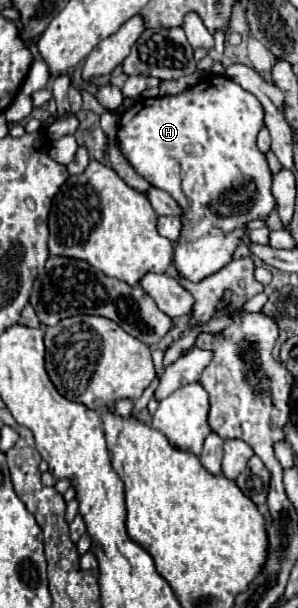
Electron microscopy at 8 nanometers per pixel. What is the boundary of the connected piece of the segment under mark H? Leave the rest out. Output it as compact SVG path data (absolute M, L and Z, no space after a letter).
M208 74L204 80L200 80L196 86L176 94L176 96L158 96L158 98L142 98L138 100L132 108L128 108L122 116L120 116L120 122L118 122L118 146L120 146L120 152L124 154L124 158L132 164L132 168L144 178L148 180L154 188L160 188L164 192L168 192L184 210L182 214L182 234L180 238L176 240L176 246L174 246L174 268L178 270L180 276L184 276L186 280L190 282L200 282L212 274L216 274L220 268L224 268L230 260L232 260L232 254L236 250L236 246L240 244L240 238L246 234L246 224L250 220L256 220L256 218L266 218L276 202L274 202L274 196L272 196L272 190L270 190L270 184L272 184L272 174L268 170L268 162L266 162L266 156L258 150L256 146L256 136L260 132L260 128L264 128L264 108L262 104L258 102L258 98L250 92L246 92L242 86L238 86L236 82L232 82L230 78L226 76L216 76L216 74Z

